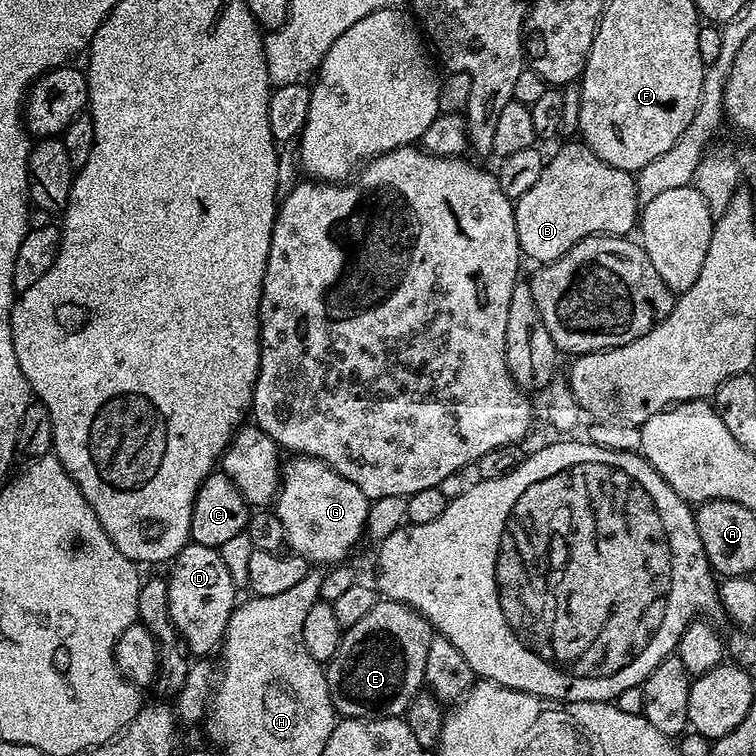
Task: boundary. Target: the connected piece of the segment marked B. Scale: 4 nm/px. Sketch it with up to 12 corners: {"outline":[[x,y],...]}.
{"outline":[[564,142],[515,201],[521,253],[549,264],[638,224],[636,176]]}

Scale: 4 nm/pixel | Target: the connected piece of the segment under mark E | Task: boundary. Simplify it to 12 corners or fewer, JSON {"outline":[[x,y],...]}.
{"outline":[[396,600],[343,629],[330,702],[403,717],[425,685],[432,625]]}

